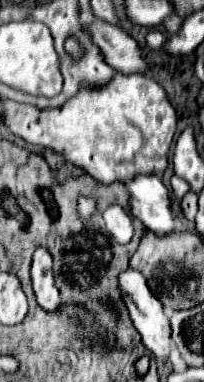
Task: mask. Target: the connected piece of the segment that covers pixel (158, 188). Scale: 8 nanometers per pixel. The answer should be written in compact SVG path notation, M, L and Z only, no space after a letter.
M138 174L126 182L130 194L130 212L138 218L150 232L168 234L174 232L174 212L170 208L168 188L158 176Z

